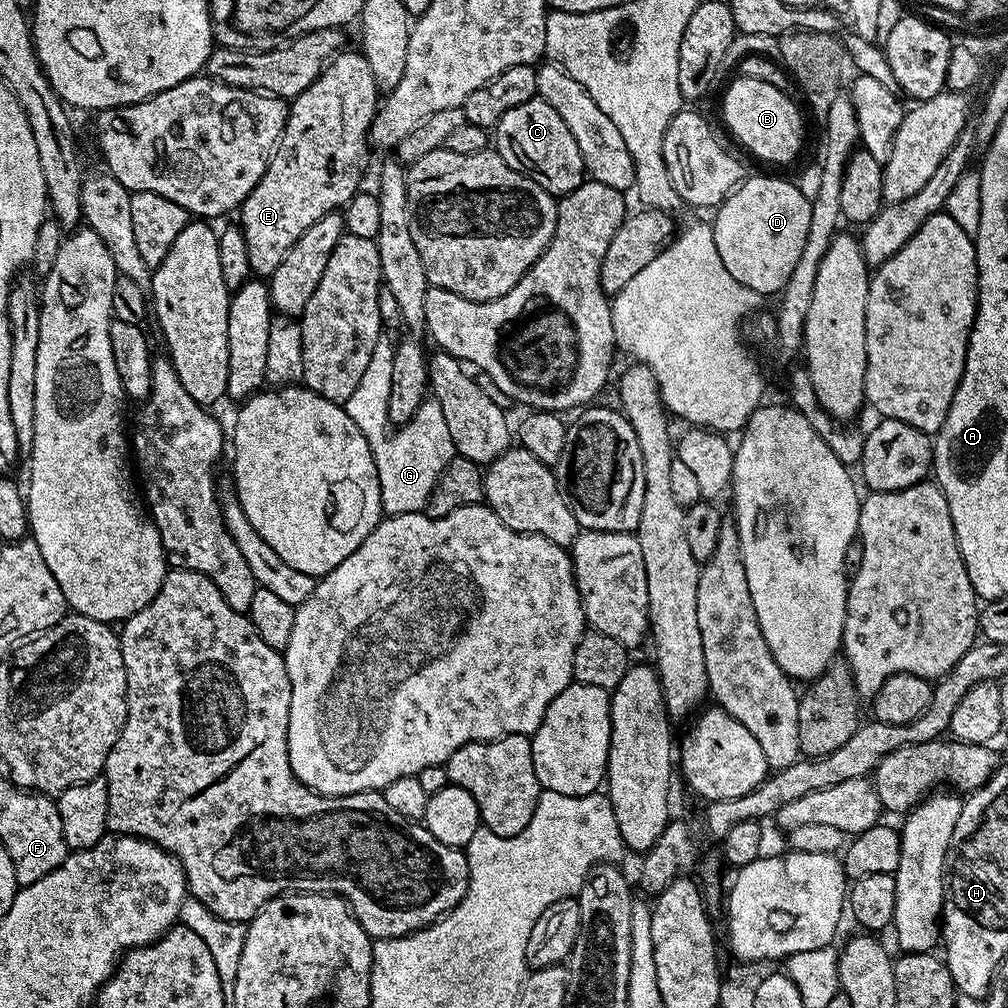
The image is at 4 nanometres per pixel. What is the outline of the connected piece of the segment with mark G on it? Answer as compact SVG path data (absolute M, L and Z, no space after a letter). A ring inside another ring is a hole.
M381 338L378 346L374 346L374 354L370 354L370 366L366 366L366 374L362 374L354 394L350 394L342 407L350 414L350 418L354 418L354 426L362 430L374 454L384 512L388 516L401 516L424 511L430 498L430 490L434 490L434 482L438 482L438 474L446 470L453 456L457 455L457 450L450 438L446 418L442 415L442 406L438 406L434 398L425 399L424 405L414 414L414 418L399 425L393 431L396 432L393 436L388 436L388 399L393 351L393 341Z

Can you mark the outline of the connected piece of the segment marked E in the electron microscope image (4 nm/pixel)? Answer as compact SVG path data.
M344 50L339 53L329 63L328 67L320 73L320 77L308 87L308 89L300 96L295 97L290 104L290 115L286 123L284 123L284 133L280 136L280 143L276 145L275 152L268 162L268 168L264 171L264 176L254 186L254 190L244 203L238 209L238 227L244 232L246 238L246 254L250 258L250 266L253 273L260 278L270 278L274 274L274 270L278 270L278 262L282 262L282 258L286 258L286 250L290 250L290 246L294 246L294 242L298 242L298 238L302 238L302 234L306 234L306 230L310 226L314 226L314 222L318 222L318 218L322 218L327 212L335 212L343 209L348 201L361 191L360 175L364 172L364 167L368 164L368 148L370 149L370 129L373 120L376 119L378 111L378 89L374 82L374 74L370 74L370 62L366 62L366 58L359 52L348 52Z

